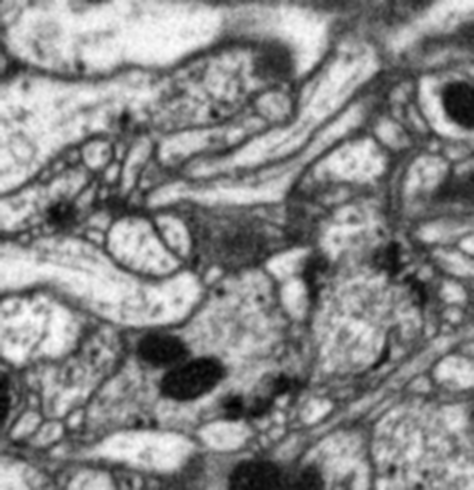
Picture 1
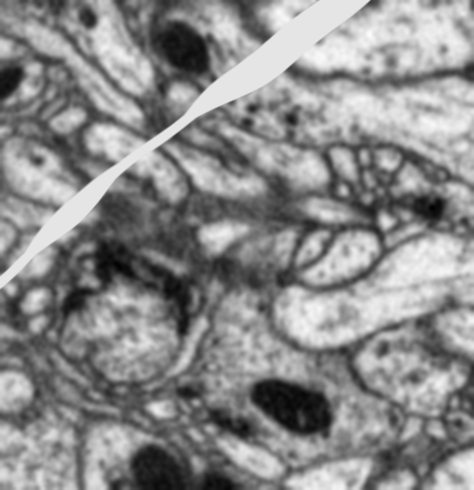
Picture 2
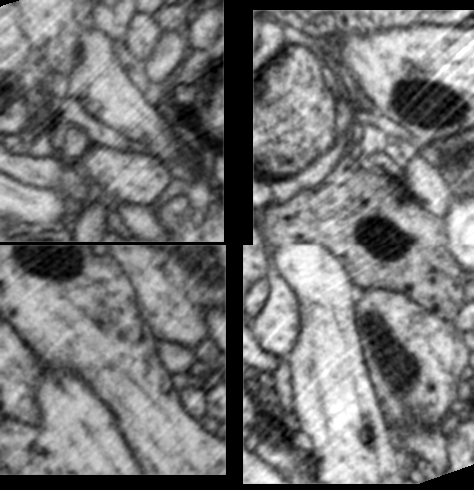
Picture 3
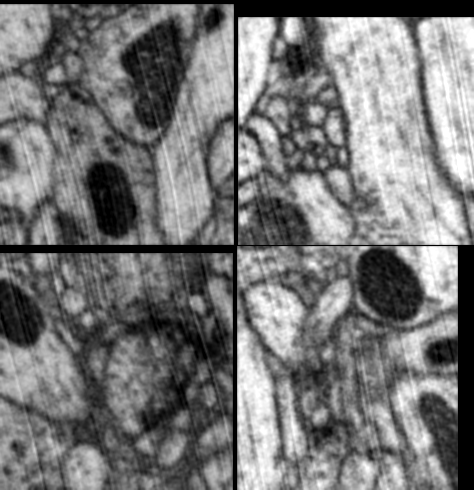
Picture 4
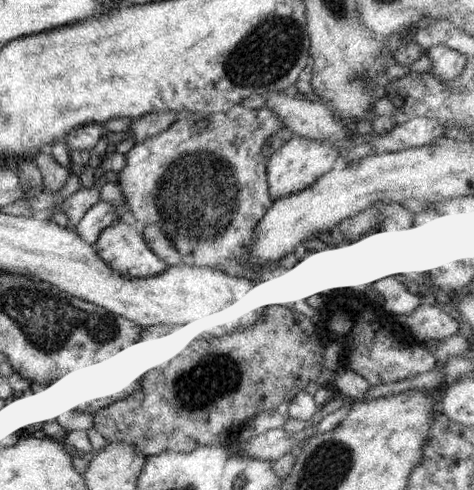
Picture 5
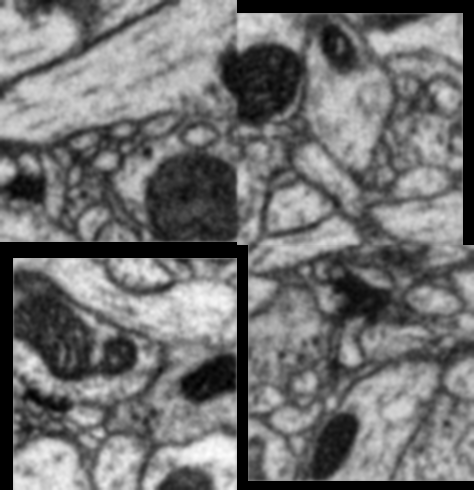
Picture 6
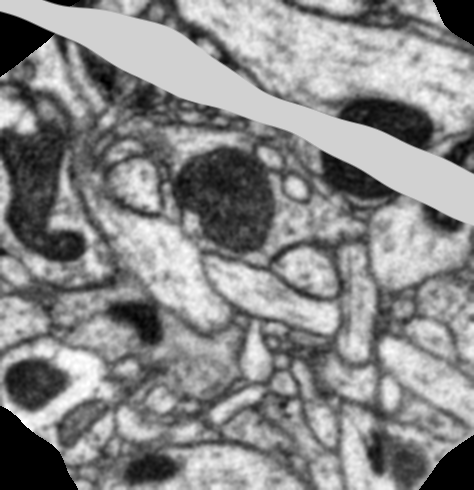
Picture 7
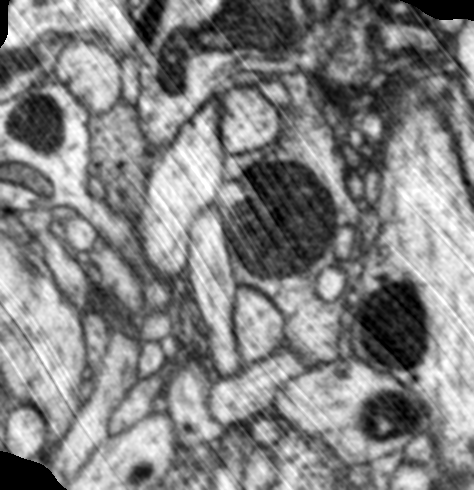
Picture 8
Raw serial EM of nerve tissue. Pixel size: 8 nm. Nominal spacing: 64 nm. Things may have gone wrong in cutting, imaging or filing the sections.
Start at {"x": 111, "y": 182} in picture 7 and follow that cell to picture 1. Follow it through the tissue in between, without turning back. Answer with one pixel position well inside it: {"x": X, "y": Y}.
{"x": 132, "y": 241}

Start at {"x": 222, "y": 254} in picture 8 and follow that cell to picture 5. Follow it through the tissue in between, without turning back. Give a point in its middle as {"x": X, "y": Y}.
{"x": 450, "y": 169}

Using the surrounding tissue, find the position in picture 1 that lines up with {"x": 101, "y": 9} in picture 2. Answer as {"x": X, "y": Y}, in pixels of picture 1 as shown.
{"x": 356, "y": 25}

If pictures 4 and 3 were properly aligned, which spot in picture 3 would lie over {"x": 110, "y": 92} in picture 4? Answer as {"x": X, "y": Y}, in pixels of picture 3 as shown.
{"x": 418, "y": 324}

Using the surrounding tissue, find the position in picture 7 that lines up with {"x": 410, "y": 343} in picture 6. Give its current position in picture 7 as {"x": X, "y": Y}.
{"x": 276, "y": 445}

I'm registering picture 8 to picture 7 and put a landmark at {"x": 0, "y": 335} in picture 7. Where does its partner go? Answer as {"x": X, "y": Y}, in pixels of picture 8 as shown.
{"x": 72, "y": 68}

